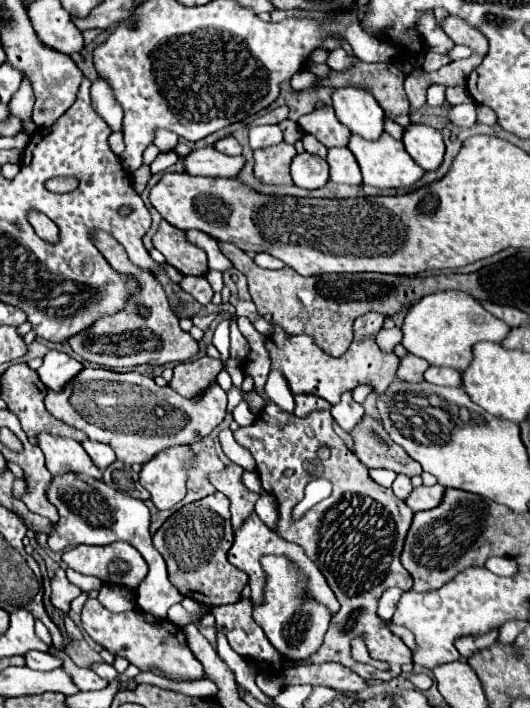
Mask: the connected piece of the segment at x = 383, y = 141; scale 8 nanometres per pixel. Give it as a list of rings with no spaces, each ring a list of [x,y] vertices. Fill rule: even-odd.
[[[351,134],[347,148],[353,152],[361,166],[363,184],[377,188],[407,188],[413,186],[423,176],[423,168],[417,166],[405,152],[403,144],[399,140],[393,140],[389,134],[381,134],[377,140],[365,140],[357,134]]]

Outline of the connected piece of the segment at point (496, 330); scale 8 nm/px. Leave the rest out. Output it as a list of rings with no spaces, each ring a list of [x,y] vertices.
[[[447,290],[447,292],[435,292],[429,296],[423,296],[419,302],[415,302],[401,324],[403,340],[401,344],[407,348],[407,352],[417,354],[419,358],[425,358],[433,366],[451,366],[459,372],[465,372],[467,364],[473,358],[471,346],[475,342],[501,342],[509,326],[489,314],[475,298],[471,298],[465,292],[459,290]]]

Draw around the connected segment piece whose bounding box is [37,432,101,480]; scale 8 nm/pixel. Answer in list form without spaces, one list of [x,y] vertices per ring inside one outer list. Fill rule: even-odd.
[[[47,432],[39,434],[37,440],[39,440],[39,448],[45,454],[47,468],[51,474],[77,472],[77,474],[87,474],[101,480],[101,470],[91,462],[91,458],[87,456],[87,452],[77,440],[51,436]]]

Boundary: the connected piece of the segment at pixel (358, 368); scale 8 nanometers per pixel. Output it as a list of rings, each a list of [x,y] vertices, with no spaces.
[[[271,322],[271,330],[263,334],[263,342],[271,358],[271,368],[281,370],[285,374],[293,394],[317,394],[325,398],[329,404],[337,404],[343,392],[353,390],[361,384],[371,386],[371,390],[379,394],[379,392],[385,392],[385,388],[395,380],[399,358],[395,354],[383,352],[377,346],[375,338],[353,342],[343,356],[333,358],[327,352],[323,352],[311,336],[287,334],[281,326]]]

